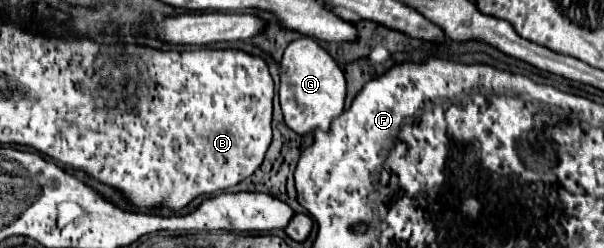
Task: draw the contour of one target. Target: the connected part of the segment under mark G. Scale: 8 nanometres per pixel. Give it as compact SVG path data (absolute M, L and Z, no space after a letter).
M300 37L292 41L280 61L280 107L284 113L284 123L298 135L314 133L316 129L330 131L332 119L344 111L346 81L342 69L334 59L312 39Z

